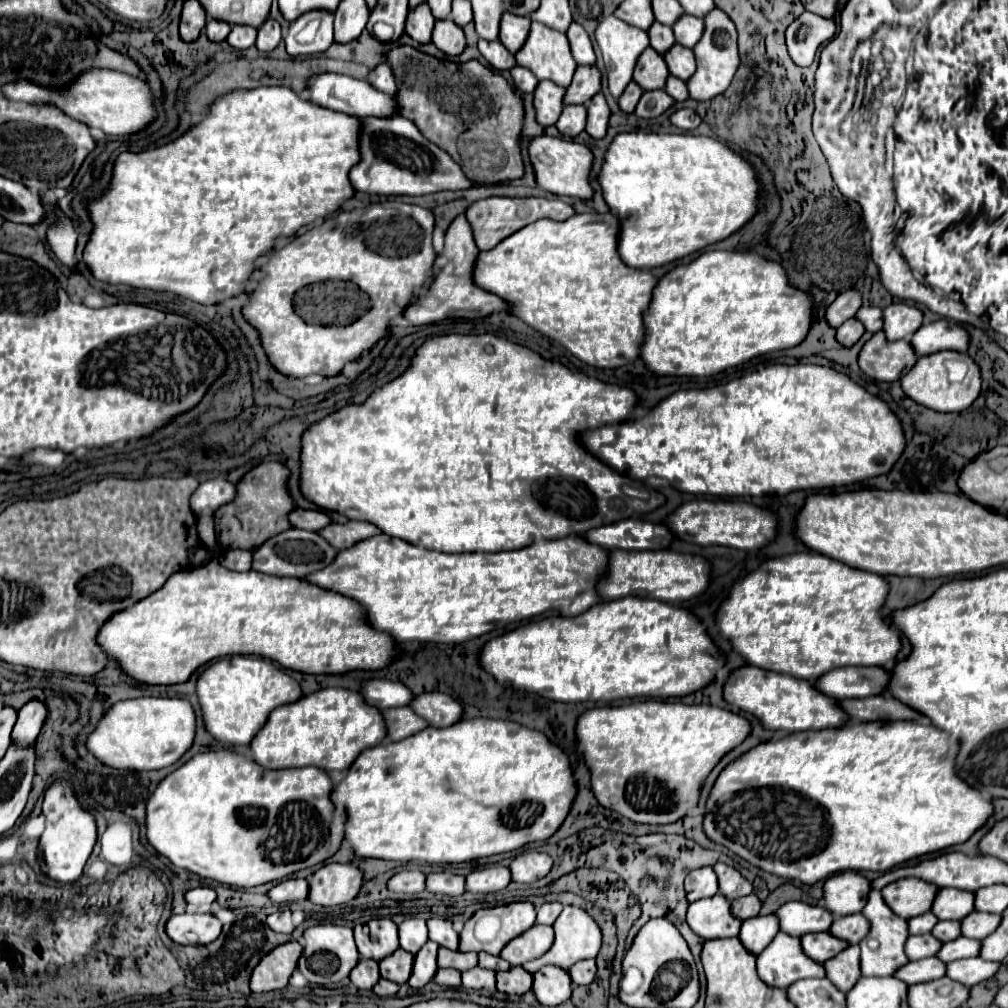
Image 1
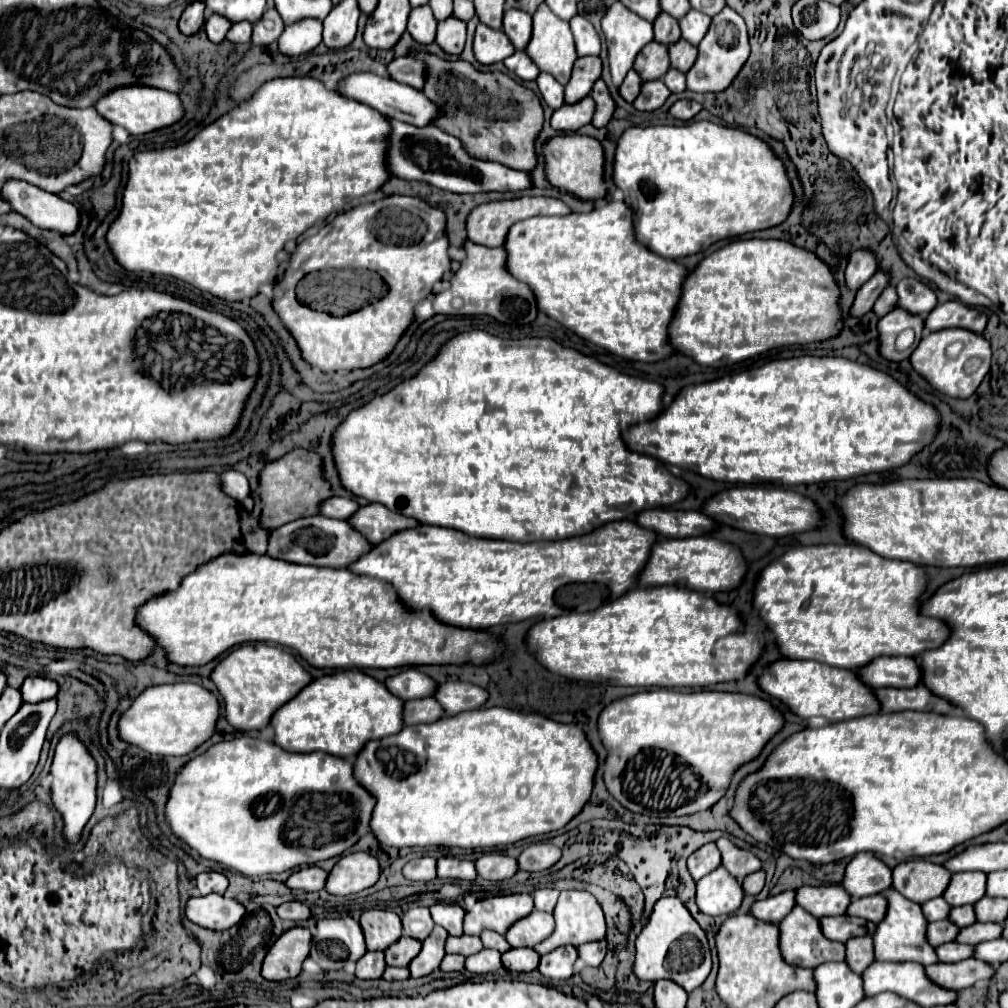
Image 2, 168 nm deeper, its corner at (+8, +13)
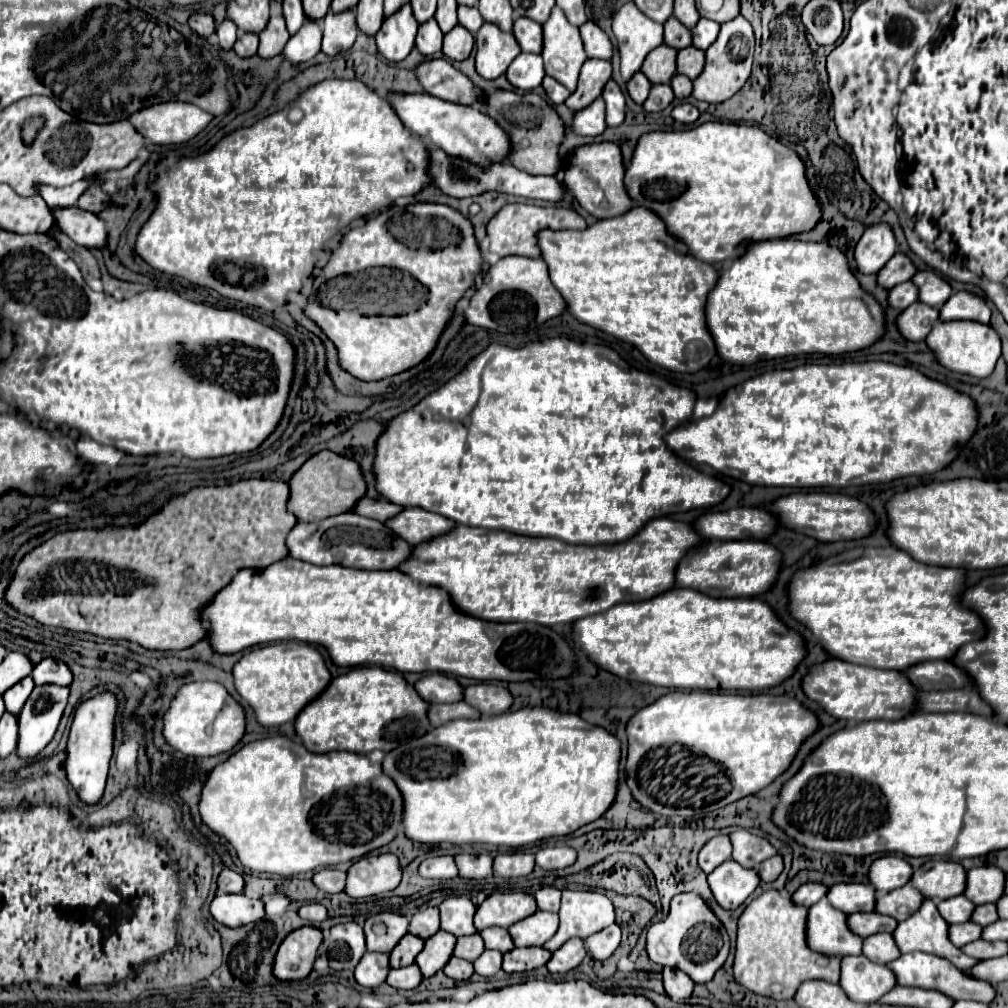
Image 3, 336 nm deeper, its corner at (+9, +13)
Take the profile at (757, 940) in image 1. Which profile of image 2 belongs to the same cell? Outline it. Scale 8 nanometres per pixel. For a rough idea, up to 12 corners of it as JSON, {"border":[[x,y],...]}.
{"border":[[795,890],[755,902],[759,920],[781,922],[795,908]]}

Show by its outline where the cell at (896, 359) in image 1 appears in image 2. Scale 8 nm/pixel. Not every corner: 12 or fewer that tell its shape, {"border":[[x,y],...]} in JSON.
{"border":[[893,308],[877,324],[881,354],[889,360],[903,360],[909,352],[895,350],[895,338],[915,328],[917,342],[925,318]]}

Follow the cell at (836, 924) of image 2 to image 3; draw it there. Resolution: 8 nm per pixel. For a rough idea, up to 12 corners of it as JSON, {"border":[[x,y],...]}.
{"border":[[856,912],[846,918],[850,932],[866,938],[894,932],[890,916]]}

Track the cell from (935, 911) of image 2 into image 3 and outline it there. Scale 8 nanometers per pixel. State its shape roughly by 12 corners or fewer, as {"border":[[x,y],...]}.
{"border":[[962,894],[936,904],[948,924],[966,922],[974,904]]}

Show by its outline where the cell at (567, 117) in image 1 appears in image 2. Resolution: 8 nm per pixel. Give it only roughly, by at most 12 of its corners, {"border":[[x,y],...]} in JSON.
{"border":[[591,96],[553,112],[551,126],[577,132],[591,124],[595,102]]}

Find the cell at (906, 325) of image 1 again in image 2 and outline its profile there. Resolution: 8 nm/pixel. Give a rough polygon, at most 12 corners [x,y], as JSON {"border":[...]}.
{"border":[[917,278],[897,284],[899,306],[927,316],[937,306],[935,292]]}

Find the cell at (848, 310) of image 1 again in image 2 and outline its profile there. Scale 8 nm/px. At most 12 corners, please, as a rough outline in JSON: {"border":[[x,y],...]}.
{"border":[[855,250],[845,268],[851,290],[877,272],[871,250]]}

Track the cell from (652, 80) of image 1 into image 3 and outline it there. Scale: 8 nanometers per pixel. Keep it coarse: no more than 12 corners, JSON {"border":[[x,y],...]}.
{"border":[[654,48],[642,72],[652,84],[668,84],[676,74],[676,50]]}

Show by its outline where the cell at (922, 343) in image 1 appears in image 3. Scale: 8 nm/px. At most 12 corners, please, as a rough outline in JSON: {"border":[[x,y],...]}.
{"border":[[956,292],[940,308],[940,320],[990,322],[988,304]]}

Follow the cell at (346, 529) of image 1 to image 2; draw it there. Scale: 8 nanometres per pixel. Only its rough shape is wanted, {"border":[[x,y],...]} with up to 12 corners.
{"border":[[365,504],[351,518],[369,542],[383,542],[417,520]]}

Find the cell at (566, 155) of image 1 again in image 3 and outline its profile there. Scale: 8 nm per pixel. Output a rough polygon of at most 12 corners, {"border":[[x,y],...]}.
{"border":[[616,142],[576,148],[566,190],[596,218],[632,208]]}

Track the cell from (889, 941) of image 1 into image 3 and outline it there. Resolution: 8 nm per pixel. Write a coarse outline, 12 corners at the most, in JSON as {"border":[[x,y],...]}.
{"border":[[932,900],[894,930],[902,954],[926,952],[970,968]]}

